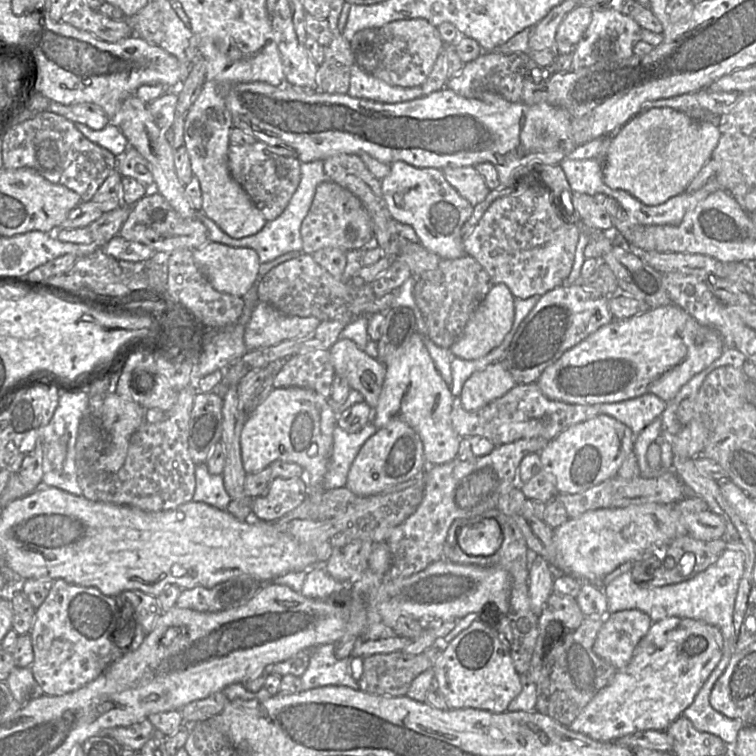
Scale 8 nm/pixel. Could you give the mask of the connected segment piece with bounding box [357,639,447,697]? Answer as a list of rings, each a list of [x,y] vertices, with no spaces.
[[[438,639],[436,644],[418,655],[396,651],[388,654],[374,654],[364,657],[363,674],[357,681],[359,689],[369,694],[398,697],[406,695],[412,681],[422,672],[433,668],[437,658],[447,644],[442,644]]]

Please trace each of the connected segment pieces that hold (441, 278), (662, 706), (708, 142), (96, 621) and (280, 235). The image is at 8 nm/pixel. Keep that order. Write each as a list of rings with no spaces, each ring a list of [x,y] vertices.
[[[464,255],[456,259],[441,259],[438,266],[416,277],[413,298],[428,328],[428,336],[437,346],[449,349],[461,336],[468,320],[494,286],[485,269],[471,256]]]
[[[670,617],[652,623],[629,664],[616,671],[612,681],[584,707],[569,729],[602,742],[640,731],[666,730],[693,702],[719,663],[723,644],[720,630],[699,620]]]
[[[651,108],[632,117],[612,134],[602,164],[604,183],[624,190],[647,206],[656,206],[686,191],[718,145],[716,121],[695,119],[671,108]]]
[[[55,579],[44,602],[35,609],[35,617],[29,632],[33,661],[31,672],[37,689],[47,696],[62,696],[95,680],[112,662],[123,656],[114,637],[122,631],[122,612],[115,597],[104,595],[96,587],[84,587]]]
[[[315,160],[300,164],[300,183],[291,197],[285,210],[274,220],[267,221],[265,226],[256,234],[235,239],[225,233],[213,220],[208,218],[202,211],[197,211],[195,218],[199,219],[208,230],[210,242],[222,243],[230,247],[247,247],[254,249],[261,263],[273,261],[277,257],[292,251],[302,251],[303,242],[300,235],[301,224],[311,207],[317,186],[325,181],[323,161]]]

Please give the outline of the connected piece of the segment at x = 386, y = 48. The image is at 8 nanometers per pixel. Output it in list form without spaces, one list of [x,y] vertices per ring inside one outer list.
[[[397,20],[377,29],[373,41],[356,51],[355,62],[362,70],[389,85],[420,87],[432,71],[444,45],[437,27],[427,20]]]

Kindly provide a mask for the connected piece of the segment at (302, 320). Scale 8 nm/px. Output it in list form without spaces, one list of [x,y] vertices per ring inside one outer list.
[[[259,301],[246,325],[244,343],[248,351],[273,346],[284,340],[303,337],[320,323],[315,317],[285,315]]]

